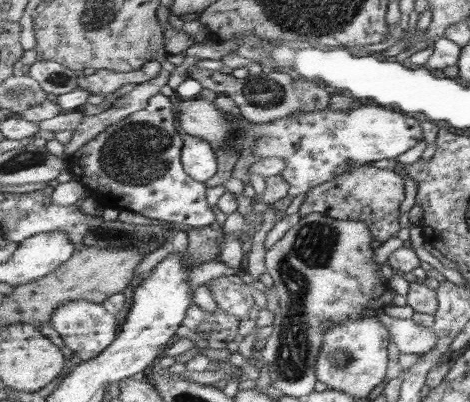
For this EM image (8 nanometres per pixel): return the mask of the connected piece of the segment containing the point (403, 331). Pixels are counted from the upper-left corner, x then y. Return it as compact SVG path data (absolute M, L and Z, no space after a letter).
M381 312L378 318L389 329L391 338L402 353L422 355L437 347L437 332L434 332L433 328L418 324L413 318L392 318L384 312Z

